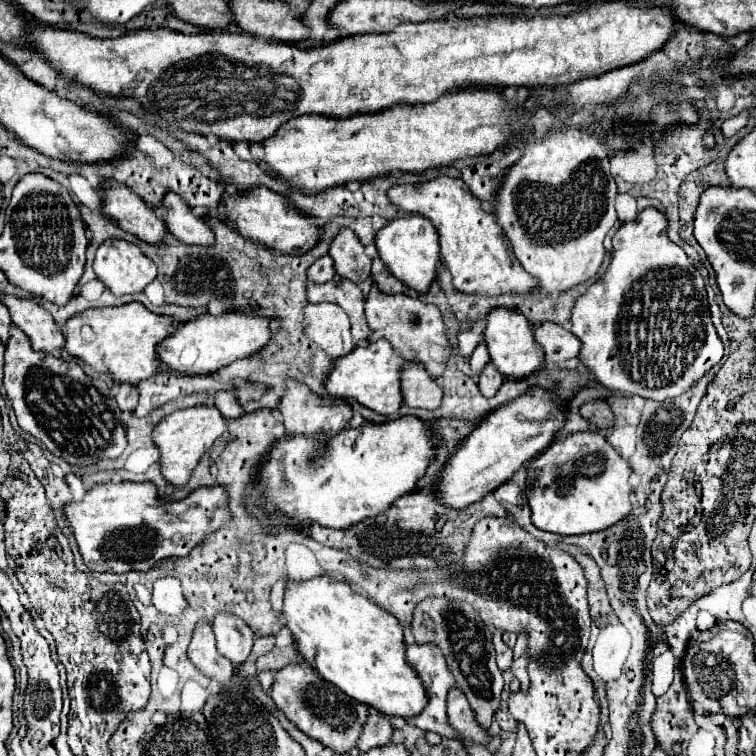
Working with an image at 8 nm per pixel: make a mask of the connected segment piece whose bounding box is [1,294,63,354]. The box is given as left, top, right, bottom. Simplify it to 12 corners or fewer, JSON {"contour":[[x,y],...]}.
{"contour":[[3,294],[35,350],[59,354],[63,334],[37,300]]}

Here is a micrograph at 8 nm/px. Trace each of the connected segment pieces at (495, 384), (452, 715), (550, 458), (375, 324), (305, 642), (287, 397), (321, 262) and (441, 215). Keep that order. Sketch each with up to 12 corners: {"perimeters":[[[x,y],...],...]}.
{"perimeters":[[[489,362],[479,376],[479,390],[485,398],[495,396],[503,376]],[[453,688],[447,698],[451,728],[467,742],[491,738],[475,724],[465,694]],[[575,432],[529,462],[539,530],[601,532],[631,514],[631,466]],[[367,294],[371,330],[443,376],[451,344],[437,306]],[[327,574],[283,614],[323,680],[385,716],[429,696],[393,614]],[[293,378],[277,410],[287,434],[341,432],[347,402]],[[331,256],[319,260],[307,270],[315,284],[335,276]],[[461,178],[389,190],[439,234],[463,294],[531,294],[491,212]]]}

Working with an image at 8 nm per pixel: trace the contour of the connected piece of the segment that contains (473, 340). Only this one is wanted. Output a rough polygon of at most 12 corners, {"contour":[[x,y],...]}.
{"contour":[[481,330],[459,334],[459,352],[469,356],[485,336]]}

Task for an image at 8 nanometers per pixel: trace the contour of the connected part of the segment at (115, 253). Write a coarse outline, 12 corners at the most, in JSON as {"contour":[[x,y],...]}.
{"contour":[[101,244],[93,270],[115,296],[157,276],[137,244]]}

